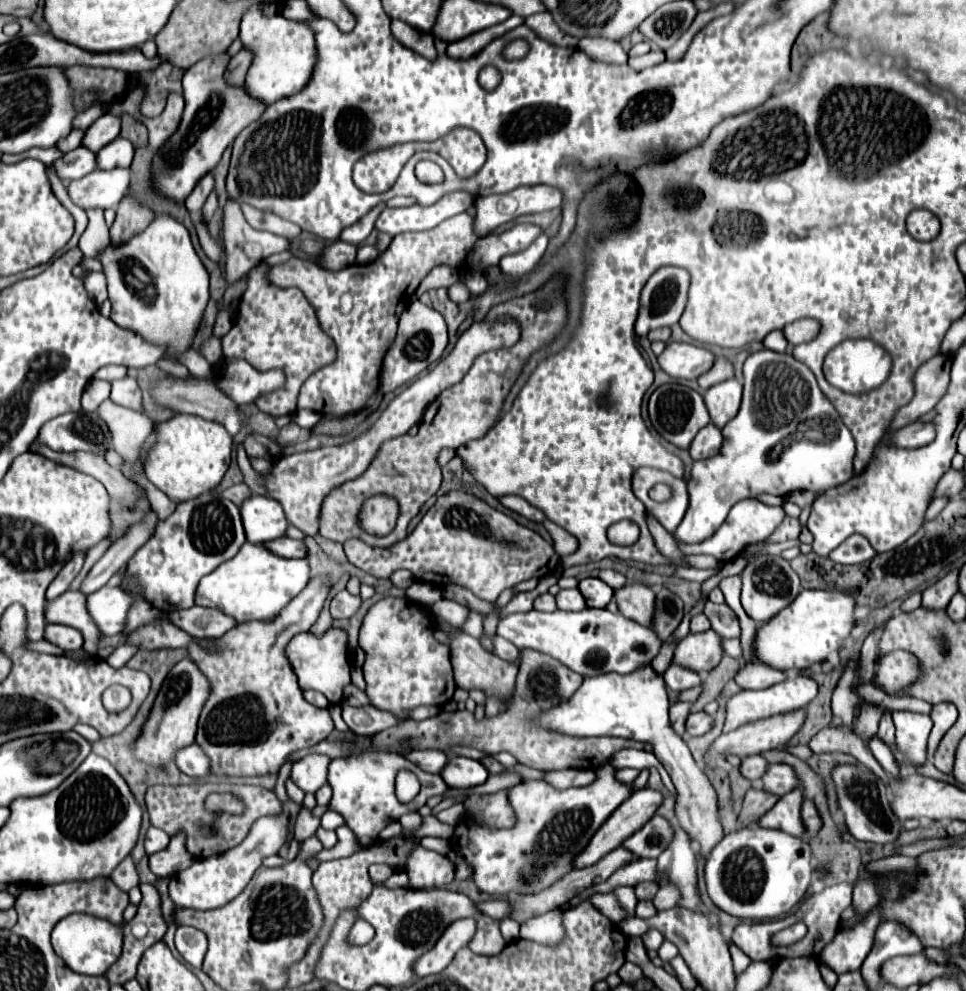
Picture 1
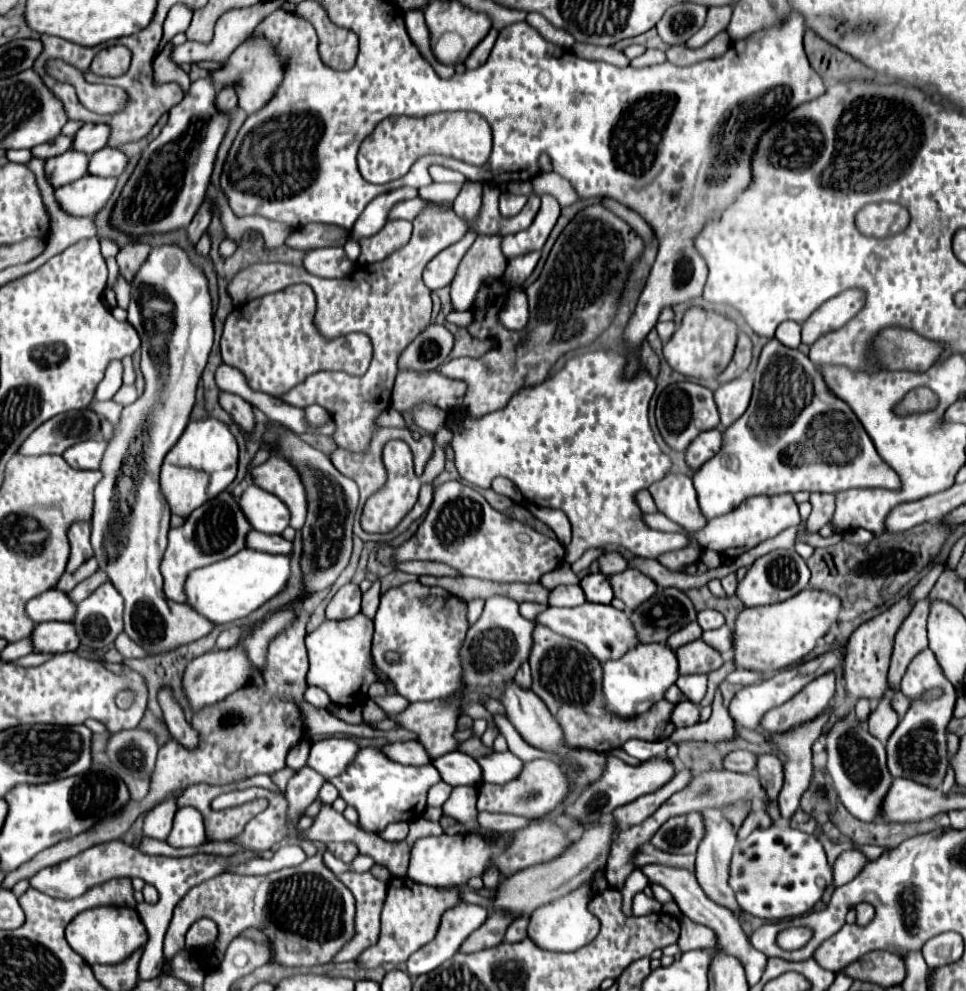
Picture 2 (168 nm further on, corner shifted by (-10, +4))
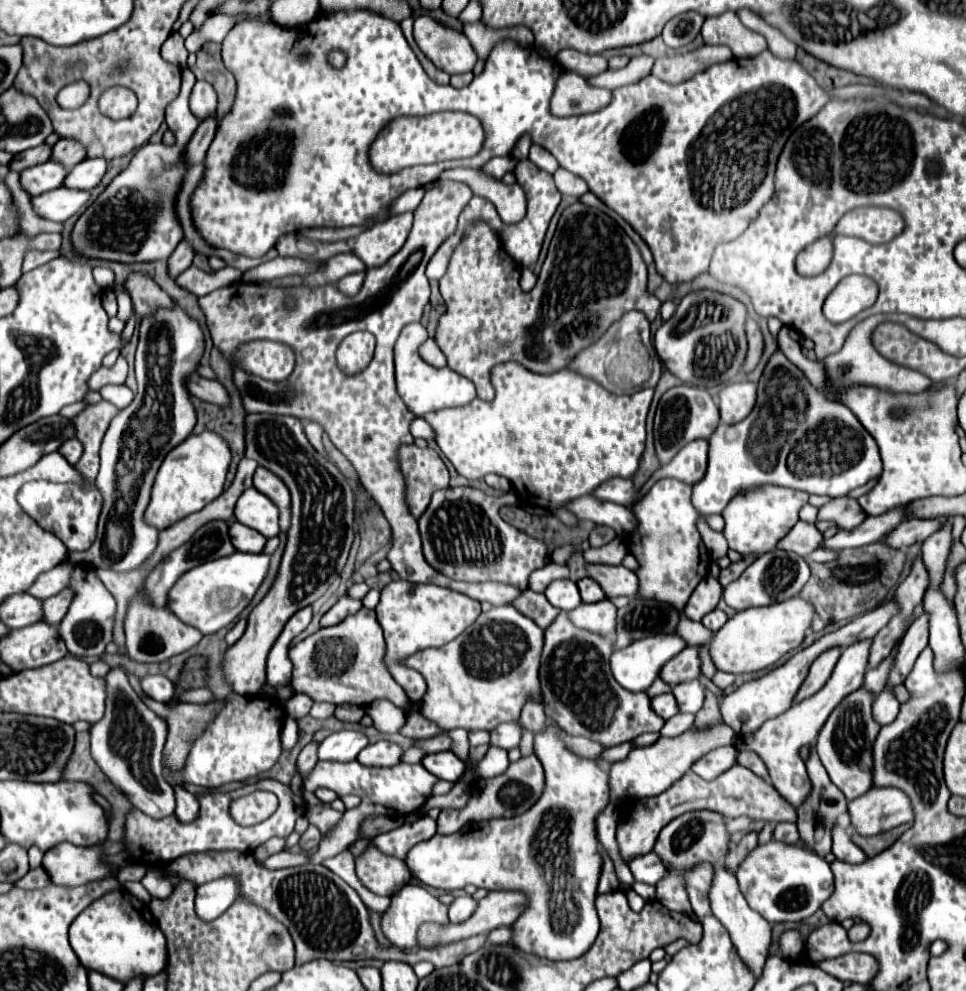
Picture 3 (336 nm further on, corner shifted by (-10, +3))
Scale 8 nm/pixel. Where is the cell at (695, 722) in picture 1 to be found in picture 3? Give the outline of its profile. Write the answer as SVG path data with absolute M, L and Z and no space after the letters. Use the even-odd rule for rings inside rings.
M661 694L661 696L655 696L651 700L651 708L663 718L663 720L669 720L673 716L679 714L679 706L677 706L677 700L673 694Z

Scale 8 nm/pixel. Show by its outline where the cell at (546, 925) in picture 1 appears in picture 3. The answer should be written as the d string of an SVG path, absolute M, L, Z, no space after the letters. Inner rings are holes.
M547 720L543 732L535 732L533 750L545 768L547 786L543 798L539 798L539 802L531 810L527 810L527 814L473 822L449 836L435 834L431 840L415 844L409 850L405 864L411 870L413 878L445 892L465 888L467 884L485 890L503 890L503 888L525 890L531 902L525 914L521 914L521 918L513 924L515 930L513 944L523 952L547 960L573 960L585 954L599 934L595 896L597 896L597 882L601 872L601 852L595 834L595 816L607 806L609 774L595 760L575 754L561 740L559 732L561 728L553 720Z

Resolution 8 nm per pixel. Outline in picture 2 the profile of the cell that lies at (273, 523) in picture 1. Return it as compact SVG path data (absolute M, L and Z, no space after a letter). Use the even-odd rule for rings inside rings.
M251 485L243 491L239 507L243 509L243 515L253 525L253 529L261 533L279 535L289 525L289 509L285 503L257 485Z

